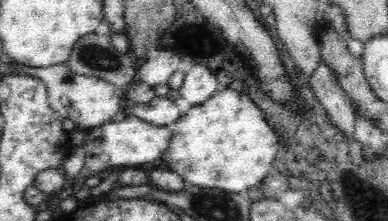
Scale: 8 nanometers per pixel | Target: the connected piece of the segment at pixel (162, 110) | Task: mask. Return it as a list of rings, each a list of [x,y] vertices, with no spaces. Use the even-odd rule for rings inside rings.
[[[161,96],[149,103],[135,103],[132,114],[157,127],[172,127],[181,115],[175,102]]]

